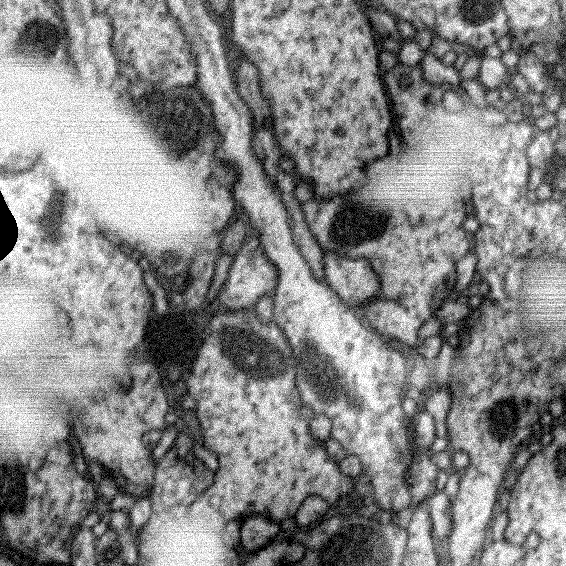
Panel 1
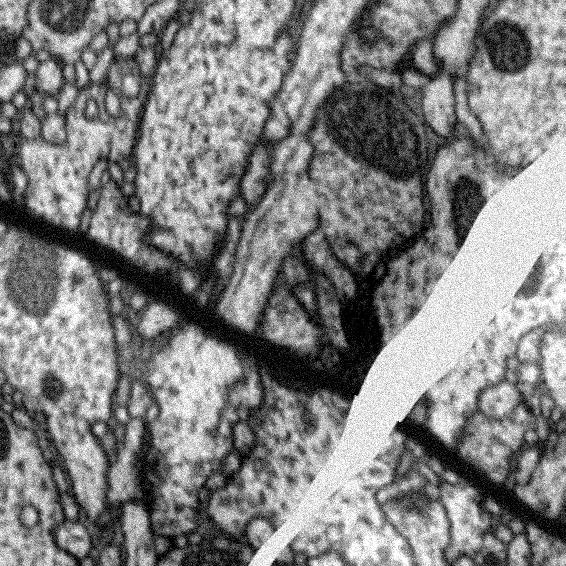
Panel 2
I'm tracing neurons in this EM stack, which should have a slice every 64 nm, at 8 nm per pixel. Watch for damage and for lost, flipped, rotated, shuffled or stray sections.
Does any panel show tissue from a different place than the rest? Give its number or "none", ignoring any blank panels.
none

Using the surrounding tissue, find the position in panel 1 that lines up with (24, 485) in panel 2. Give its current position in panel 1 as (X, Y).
(539, 510)

